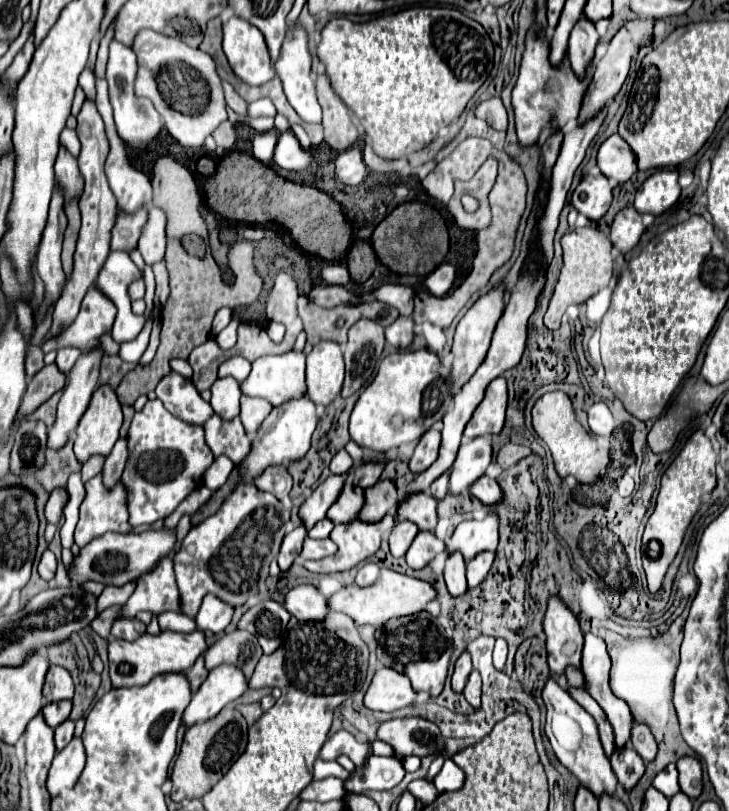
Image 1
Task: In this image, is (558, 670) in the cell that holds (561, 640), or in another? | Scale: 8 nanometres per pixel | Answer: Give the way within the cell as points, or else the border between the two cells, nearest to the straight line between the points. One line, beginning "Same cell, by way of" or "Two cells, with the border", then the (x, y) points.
Same cell, by way of (556, 654), (561, 664)

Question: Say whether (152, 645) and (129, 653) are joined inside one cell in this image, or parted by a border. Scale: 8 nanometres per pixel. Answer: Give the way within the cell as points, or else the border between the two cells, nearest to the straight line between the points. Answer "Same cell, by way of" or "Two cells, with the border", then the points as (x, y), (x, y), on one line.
Same cell, by way of (139, 650)

